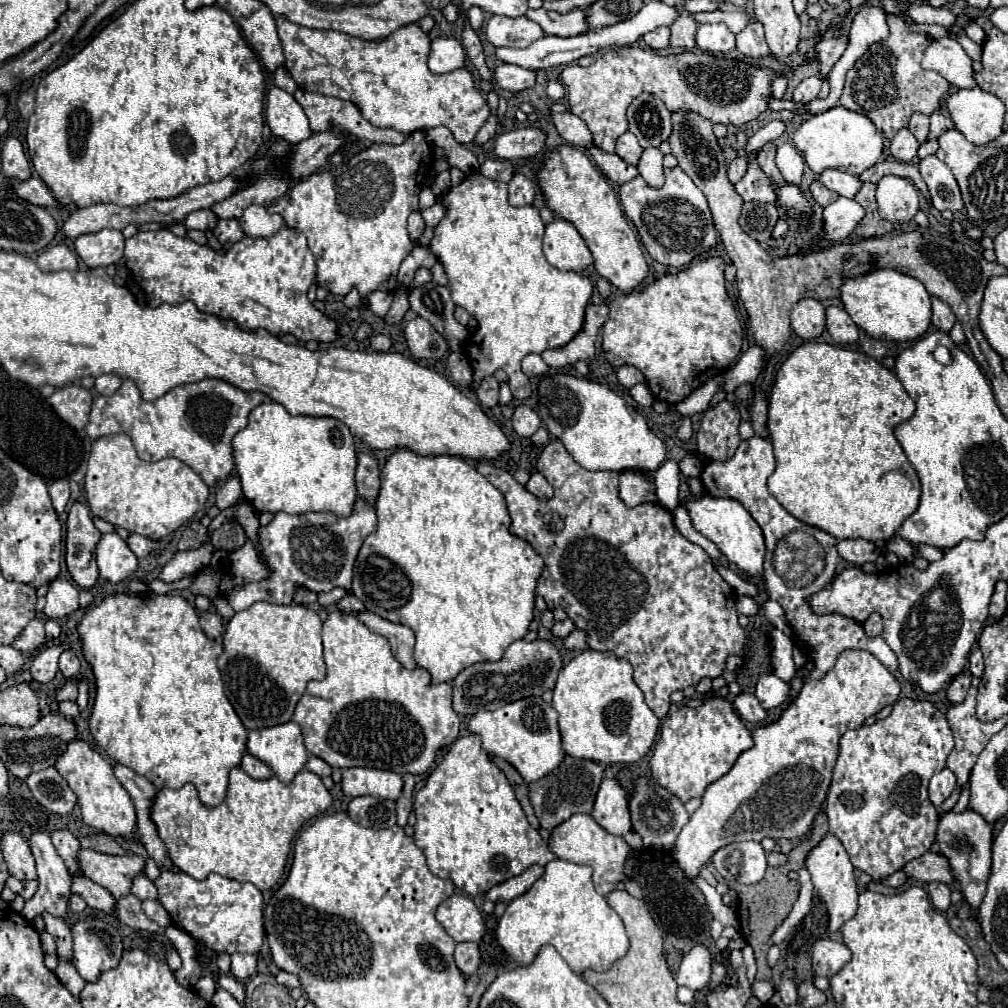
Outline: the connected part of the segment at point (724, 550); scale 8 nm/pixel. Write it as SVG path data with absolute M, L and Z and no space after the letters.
M690 497L686 503L686 509L692 517L692 523L696 531L700 531L704 537L708 537L720 553L734 563L742 573L748 577L762 577L764 573L764 557L766 557L766 545L760 525L752 519L752 515L734 499L718 499L718 497Z

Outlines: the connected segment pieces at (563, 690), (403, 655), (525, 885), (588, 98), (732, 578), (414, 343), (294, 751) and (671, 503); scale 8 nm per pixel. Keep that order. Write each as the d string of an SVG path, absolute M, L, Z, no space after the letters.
M590 649L578 653L558 673L552 707L558 711L558 727L560 727L562 747L566 755L592 759L608 765L624 765L624 763L640 761L650 751L660 725L660 719L646 705L642 691L632 681L632 665L626 659L620 659L616 655L596 653Z
M370 611L366 613L358 613L358 619L374 633L378 635L384 635L388 641L390 641L390 647L392 647L392 655L398 659L398 663L402 663L406 669L416 669L416 661L412 657L414 653L414 631L406 625L400 625L400 623L392 623L392 621L386 621Z
M532 865L532 867L528 867L524 873L520 873L520 875L516 875L516 877L510 877L508 881L504 881L504 883L500 883L500 885L494 885L488 893L486 893L486 899L490 899L490 901L498 901L498 899L502 899L502 901L512 901L512 899L516 899L516 897L520 897L522 893L526 893L530 887L532 887L532 883L540 877L544 873L544 867L540 867L540 865Z
M620 47L618 51L610 49L606 51L602 57L598 57L590 67L580 67L578 63L568 65L562 75L560 81L568 87L568 103L570 103L570 113L574 113L576 117L580 117L588 129L594 135L594 145L606 153L614 153L614 145L616 139L628 129L628 121L626 112L628 105L640 95L640 93L652 93L658 95L668 111L676 113L680 111L694 111L698 115L702 115L704 119L716 123L724 123L724 125L736 125L740 127L742 123L750 123L754 121L760 113L764 113L768 109L768 101L772 99L772 81L776 77L786 77L792 79L794 71L792 69L782 69L782 71L774 71L774 69L764 69L764 67L754 67L748 65L744 61L738 59L722 59L722 57L714 57L710 53L692 53L692 51L684 51L684 53L672 53L672 55L660 55L654 53L652 49L642 49L642 47Z
M714 561L714 565L716 565L716 571L722 575L722 579L736 591L736 595L750 595L750 597L758 595L758 591L760 591L758 585L754 585L750 581L744 581L738 573L734 573L732 569L720 565L720 561Z
M416 317L404 327L406 343L416 359L442 359L448 353L446 339L430 325L430 321Z
M294 721L250 731L246 749L264 761L282 783L290 783L308 759L300 727Z
M664 461L654 477L654 485L656 485L656 499L658 503L668 509L674 511L680 505L680 495L678 495L678 487L680 487L680 469L676 461Z

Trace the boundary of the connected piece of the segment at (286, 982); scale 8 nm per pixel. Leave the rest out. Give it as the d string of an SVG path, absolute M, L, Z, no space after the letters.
M280 971L280 973L276 975L276 983L278 983L278 985L284 985L286 989L300 987L300 979L298 979L294 973L286 973L286 971Z

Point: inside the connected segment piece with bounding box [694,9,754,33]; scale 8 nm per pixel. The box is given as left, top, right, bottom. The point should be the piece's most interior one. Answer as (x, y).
(736, 20)

